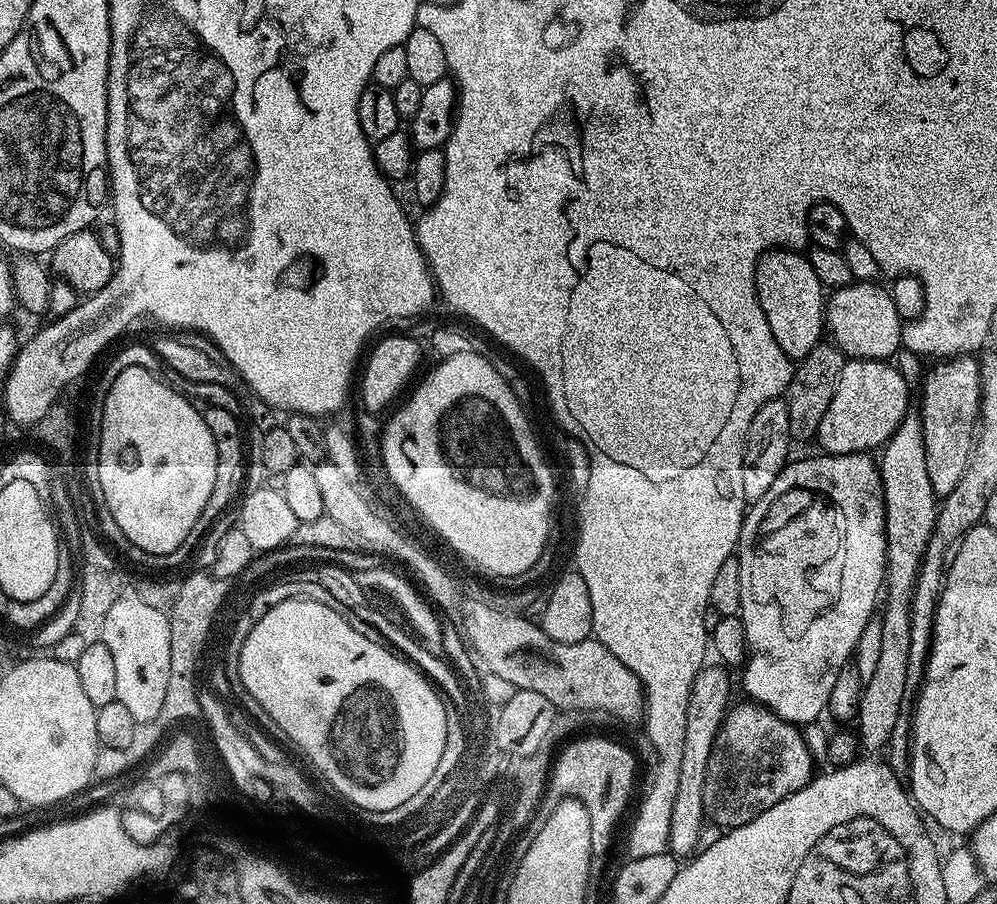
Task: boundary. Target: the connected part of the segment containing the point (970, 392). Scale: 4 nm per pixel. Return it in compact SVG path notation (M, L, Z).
M975 355L941 359L927 369L922 380L924 405L918 408L926 450L926 474L937 498L943 498L958 486L958 478L972 457L972 445L978 435L980 418L980 361Z

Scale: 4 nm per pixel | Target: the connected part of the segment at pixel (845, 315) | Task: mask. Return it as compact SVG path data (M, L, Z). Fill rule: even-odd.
M853 282L844 288L835 289L827 297L824 322L831 343L835 344L845 357L857 360L888 360L901 351L898 310L887 287L879 288L876 282Z

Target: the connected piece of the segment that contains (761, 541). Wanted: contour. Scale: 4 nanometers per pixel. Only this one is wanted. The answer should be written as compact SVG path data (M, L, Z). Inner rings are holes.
M855 452L845 456L815 455L808 456L805 460L793 459L785 464L778 478L774 478L774 486L770 486L770 490L766 490L766 494L762 494L762 498L755 500L747 509L738 545L738 559L742 570L742 606L739 617L744 624L748 643L748 657L742 668L744 692L748 695L745 697L759 704L761 708L769 708L774 714L778 714L778 718L797 726L814 723L821 719L820 715L825 715L835 679L838 678L844 664L853 659L858 638L862 638L862 630L866 630L866 622L877 611L878 601L884 588L886 566L884 491L877 461L873 457L871 460L868 452Z

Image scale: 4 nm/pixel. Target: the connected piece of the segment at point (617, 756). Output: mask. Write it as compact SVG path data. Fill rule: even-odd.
M584 736L566 745L564 753L555 757L542 804L545 809L551 810L557 808L563 800L580 800L590 814L592 855L600 858L607 854L612 844L612 831L632 796L635 784L636 760L626 745L616 740L607 740L604 736Z

